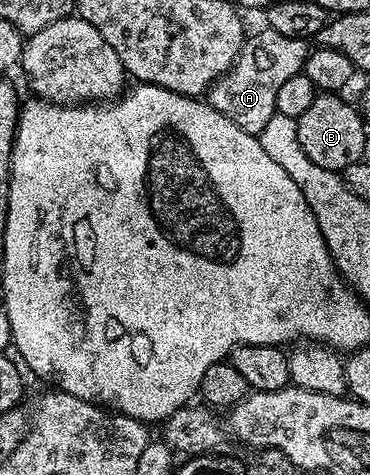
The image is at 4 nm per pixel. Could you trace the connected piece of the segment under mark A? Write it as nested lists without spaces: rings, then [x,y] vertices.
[[[268,27],[262,33],[246,36],[245,46],[226,73],[210,87],[207,100],[219,115],[227,115],[235,127],[258,135],[263,131],[271,117],[277,114],[275,98],[279,96],[282,84],[291,75],[302,72],[305,60],[309,58],[311,45],[306,38],[279,35],[279,31]]]

